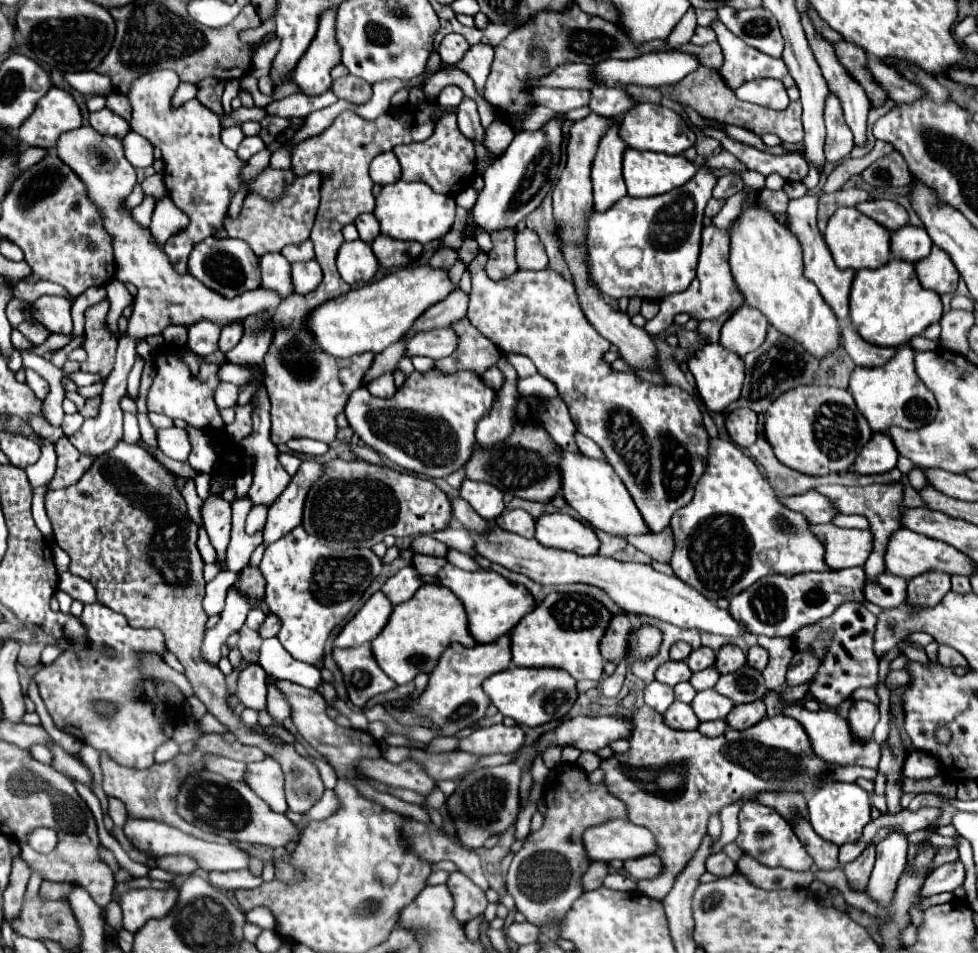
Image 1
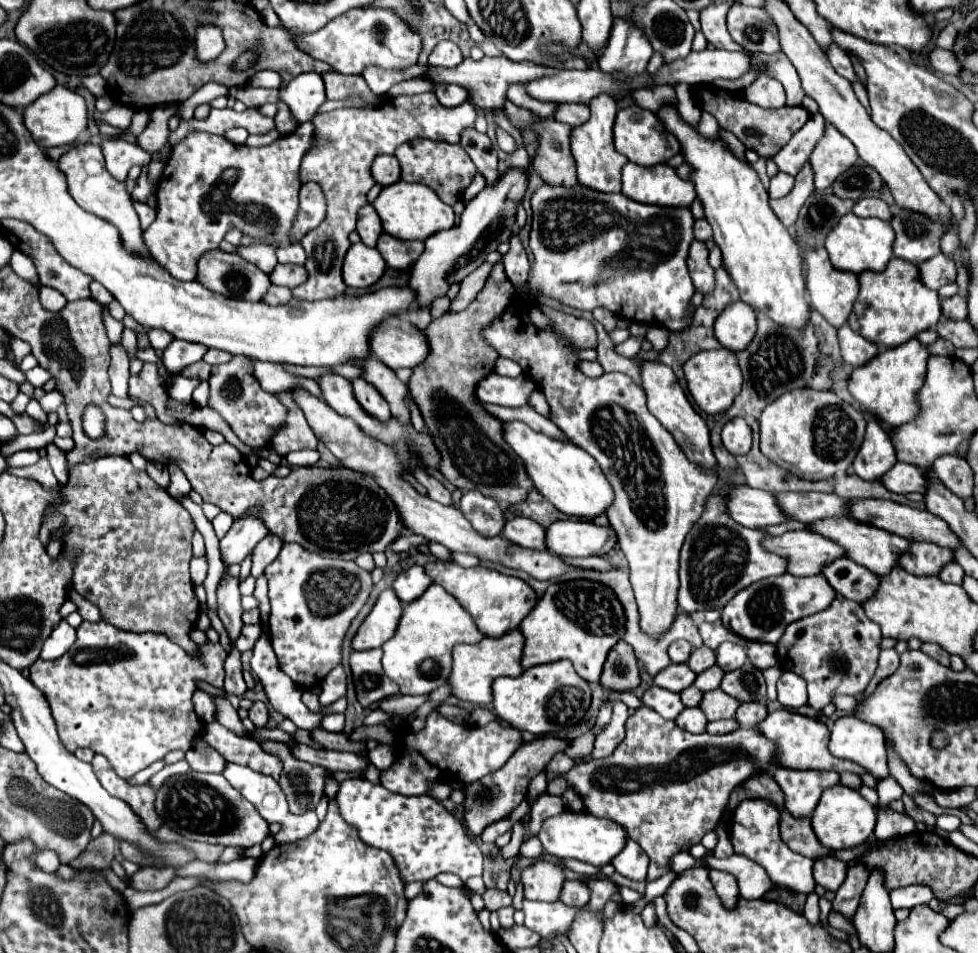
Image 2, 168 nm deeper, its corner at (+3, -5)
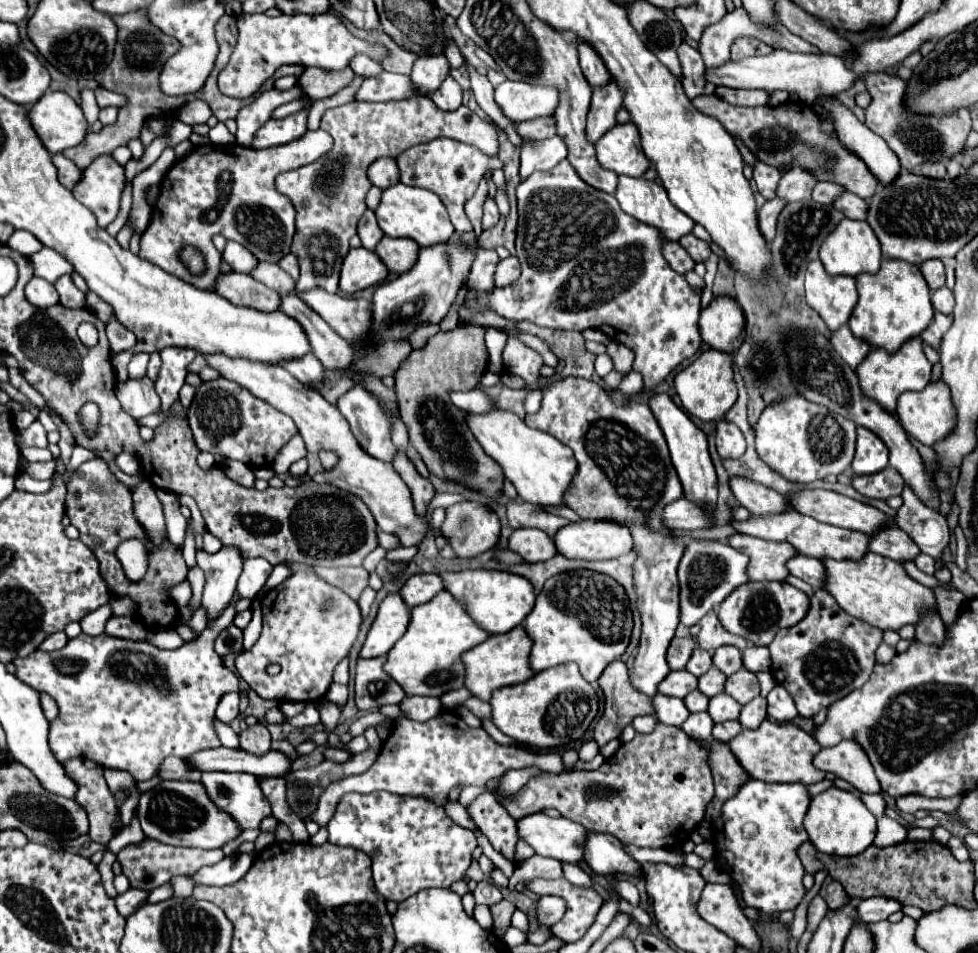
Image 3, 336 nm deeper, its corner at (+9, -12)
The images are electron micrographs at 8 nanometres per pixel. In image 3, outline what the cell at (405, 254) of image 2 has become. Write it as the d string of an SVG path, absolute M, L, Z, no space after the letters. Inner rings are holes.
M382 237L382 241L376 247L378 257L384 261L384 265L394 273L406 273L414 267L414 261L418 259L420 245L410 239L390 239Z

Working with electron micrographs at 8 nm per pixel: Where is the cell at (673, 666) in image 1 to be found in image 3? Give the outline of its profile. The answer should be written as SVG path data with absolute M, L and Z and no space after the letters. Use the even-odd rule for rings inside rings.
M670 671L666 681L658 685L658 691L662 695L670 697L686 697L690 691L694 691L698 685L698 677L694 677L688 671Z

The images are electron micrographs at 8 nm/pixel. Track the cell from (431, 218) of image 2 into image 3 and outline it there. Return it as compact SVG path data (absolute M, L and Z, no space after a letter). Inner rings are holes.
M396 183L388 189L384 189L382 201L376 209L376 217L378 217L380 229L388 237L410 237L420 247L446 243L454 233L454 227L448 219L446 207L444 207L444 203L440 201L440 197L436 193L420 189L420 187L408 187L404 183Z

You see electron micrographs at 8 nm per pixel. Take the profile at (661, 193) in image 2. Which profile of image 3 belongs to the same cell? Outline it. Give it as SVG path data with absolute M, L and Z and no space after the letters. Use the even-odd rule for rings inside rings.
M622 175L620 183L618 183L618 189L616 189L616 199L618 199L622 211L626 211L628 215L636 217L638 221L642 221L642 223L652 225L654 229L658 229L664 241L678 241L680 237L692 233L694 221L686 213L682 213L680 209L676 209L670 203L666 189L662 189L662 185L656 183L656 181L646 181L642 177L634 179L634 177Z

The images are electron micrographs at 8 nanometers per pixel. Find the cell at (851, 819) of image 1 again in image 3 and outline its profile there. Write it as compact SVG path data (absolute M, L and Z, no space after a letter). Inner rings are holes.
M830 787L816 795L804 817L804 829L812 845L828 855L858 855L872 845L876 835L876 817L866 809L862 799L850 791Z

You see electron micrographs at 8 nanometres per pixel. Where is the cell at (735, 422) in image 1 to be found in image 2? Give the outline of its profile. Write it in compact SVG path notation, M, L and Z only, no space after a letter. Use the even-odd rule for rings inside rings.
M732 418L730 422L724 424L724 428L722 428L722 444L734 456L748 454L750 444L752 444L752 432L750 432L750 426L746 424L744 418Z

